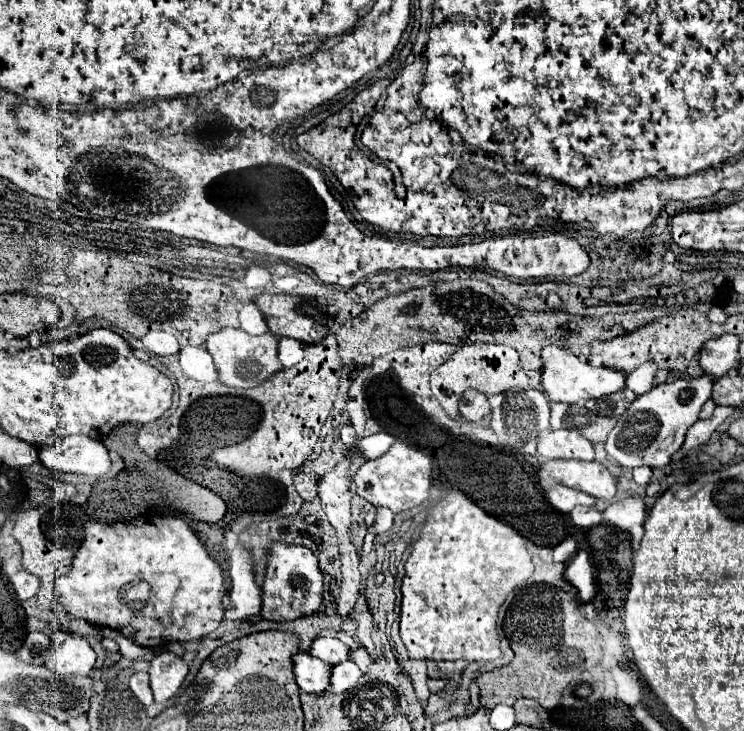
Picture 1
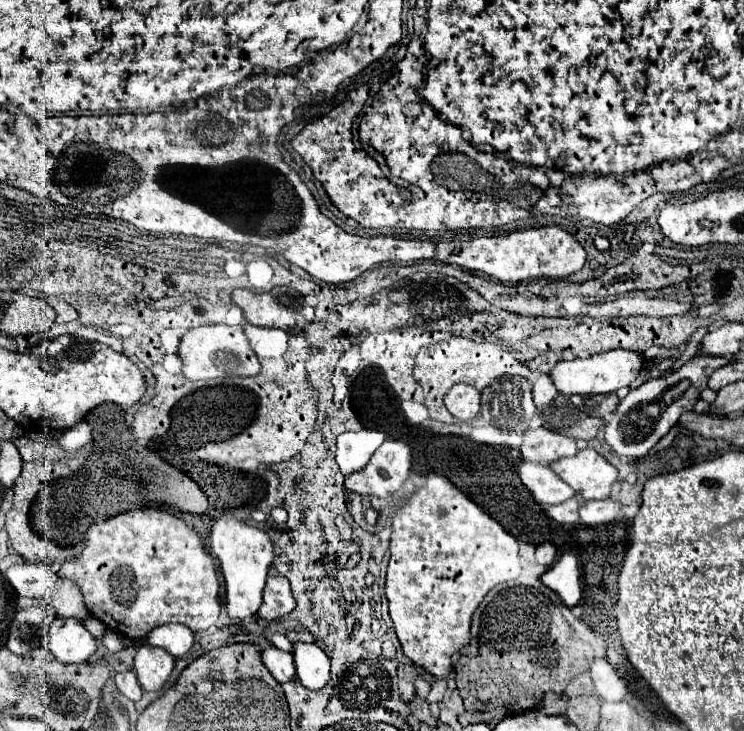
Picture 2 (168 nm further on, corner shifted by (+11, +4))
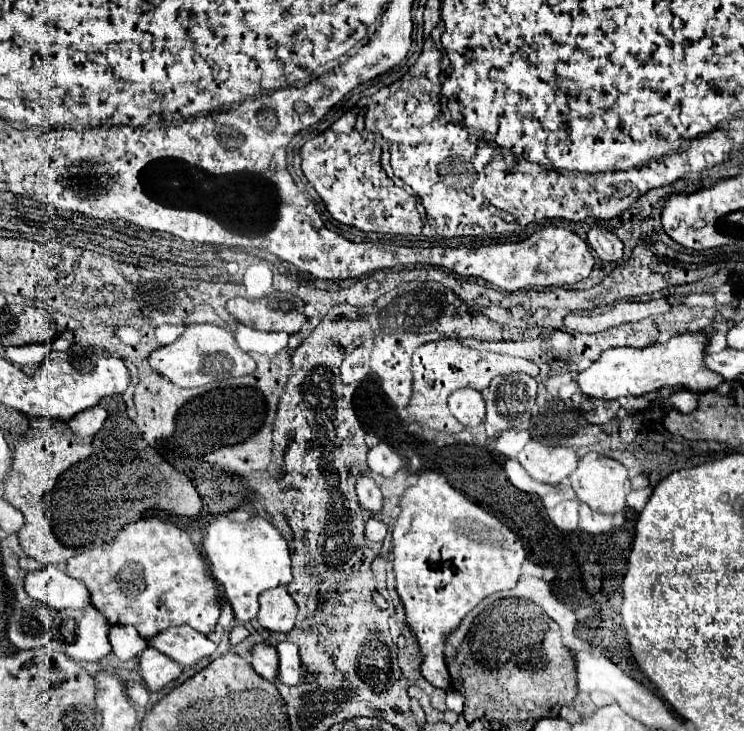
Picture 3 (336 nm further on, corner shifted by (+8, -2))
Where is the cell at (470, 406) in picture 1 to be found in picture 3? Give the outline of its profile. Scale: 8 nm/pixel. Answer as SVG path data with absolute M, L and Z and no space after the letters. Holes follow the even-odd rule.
M459 388L449 396L449 410L463 426L477 426L485 420L485 400L479 390Z

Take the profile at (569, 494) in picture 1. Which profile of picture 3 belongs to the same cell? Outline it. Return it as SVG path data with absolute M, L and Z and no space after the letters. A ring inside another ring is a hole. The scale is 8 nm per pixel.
M505 458L503 468L505 468L505 474L507 474L509 482L513 486L517 486L519 490L523 490L523 492L531 492L531 494L537 494L537 496L545 496L549 492L557 492L559 490L559 486L547 486L547 484L535 482L515 458Z

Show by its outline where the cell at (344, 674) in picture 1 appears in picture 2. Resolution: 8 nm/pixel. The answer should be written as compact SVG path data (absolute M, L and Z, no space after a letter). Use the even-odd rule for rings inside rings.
M294 642L296 678L308 690L320 690L330 680L330 658L316 646L306 642Z

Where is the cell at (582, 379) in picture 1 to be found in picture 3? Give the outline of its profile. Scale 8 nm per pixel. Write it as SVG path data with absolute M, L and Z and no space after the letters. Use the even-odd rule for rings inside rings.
M683 332L667 342L657 342L647 348L611 348L601 354L597 362L579 374L577 382L585 396L615 400L621 396L643 396L661 388L683 388L695 392L707 392L719 386L723 378L705 366L705 348L709 346L709 334Z

